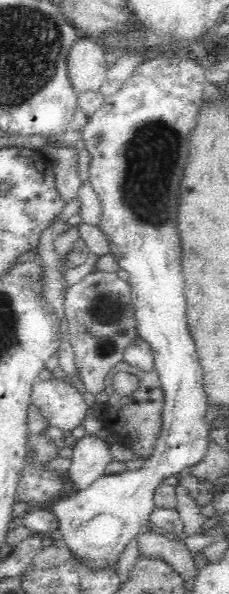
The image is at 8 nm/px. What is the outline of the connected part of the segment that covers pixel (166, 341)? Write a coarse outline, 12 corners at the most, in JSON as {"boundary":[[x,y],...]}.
{"boundary":[[155,54],[81,129],[99,228],[165,390],[135,471],[49,509],[117,563],[208,450],[179,179],[205,72]]}

